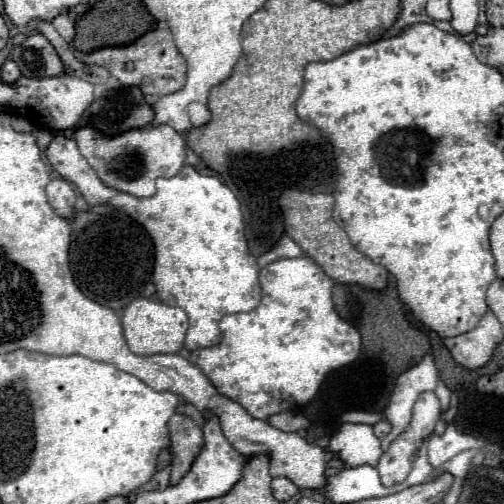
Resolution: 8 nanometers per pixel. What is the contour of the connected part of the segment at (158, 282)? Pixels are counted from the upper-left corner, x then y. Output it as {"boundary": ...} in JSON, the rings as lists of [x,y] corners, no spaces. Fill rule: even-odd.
{"boundary":[[[62,133],[52,139],[44,155],[52,169],[72,181],[90,205],[106,203],[120,207],[150,233],[156,249],[152,275],[156,295],[162,303],[186,311],[190,327],[184,347],[188,351],[218,345],[222,341],[218,321],[228,313],[252,311],[260,303],[260,267],[246,243],[242,209],[236,195],[218,177],[200,175],[194,167],[184,165],[176,177],[158,179],[158,193],[154,197],[138,199],[106,187],[80,155],[76,141]]]}

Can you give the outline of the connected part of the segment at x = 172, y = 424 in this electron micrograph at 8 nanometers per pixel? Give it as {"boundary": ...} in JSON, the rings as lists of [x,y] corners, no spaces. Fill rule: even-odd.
{"boundary":[[[174,413],[168,421],[172,437],[172,477],[170,483],[178,483],[190,469],[192,461],[202,449],[202,429],[190,417]]]}

